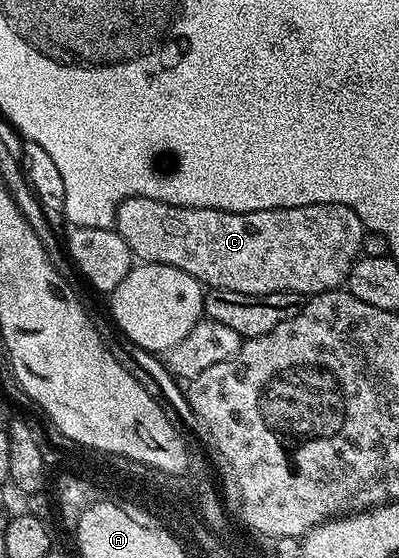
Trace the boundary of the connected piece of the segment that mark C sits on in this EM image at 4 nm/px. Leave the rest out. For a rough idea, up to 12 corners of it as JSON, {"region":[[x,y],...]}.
{"region":[[132,196],[138,261],[239,294],[340,289],[367,231],[342,204],[224,212]]}

